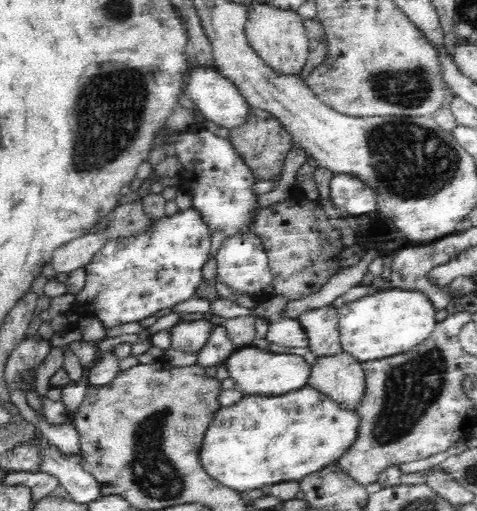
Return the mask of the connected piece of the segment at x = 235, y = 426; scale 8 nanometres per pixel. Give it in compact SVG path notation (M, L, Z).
M309 385L281 396L245 395L235 406L223 407L215 414L202 444L201 462L212 478L234 490L246 492L269 484L299 482L341 460L356 442L358 430L360 415L357 410L343 408Z

